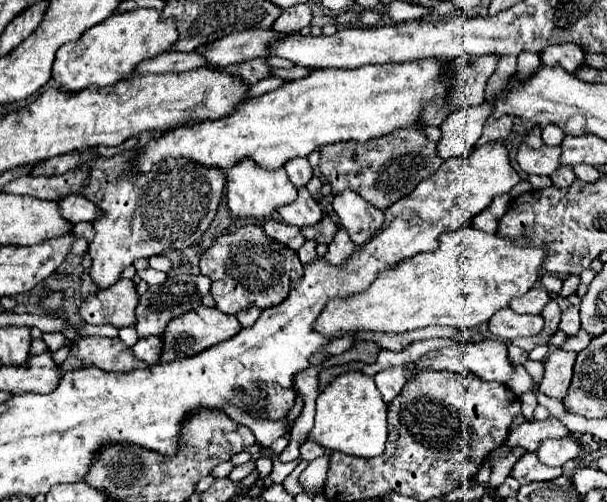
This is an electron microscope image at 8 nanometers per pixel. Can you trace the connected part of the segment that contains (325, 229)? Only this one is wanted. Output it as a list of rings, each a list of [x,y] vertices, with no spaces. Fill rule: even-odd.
[[[325,215],[323,223],[319,223],[319,227],[303,227],[301,235],[305,239],[313,239],[315,243],[327,243],[329,245],[333,241],[333,237],[335,237],[337,231],[339,231],[339,227],[331,221],[329,215]]]

